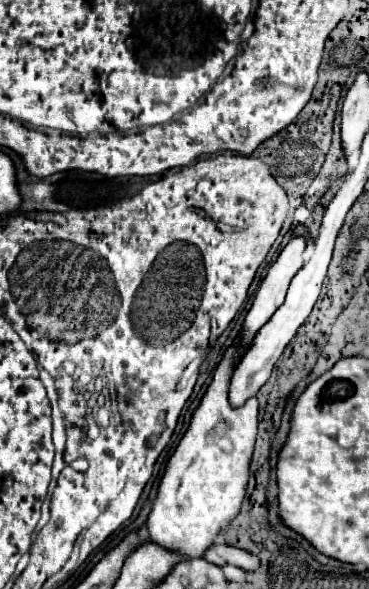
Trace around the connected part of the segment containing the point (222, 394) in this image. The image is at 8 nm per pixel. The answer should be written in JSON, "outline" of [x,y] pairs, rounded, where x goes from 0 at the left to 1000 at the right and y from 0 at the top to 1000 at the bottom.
{"outline":[[[640,576],[591,616],[580,643],[531,691],[488,756],[450,786],[407,878],[396,885],[407,915],[488,942],[499,952],[542,949],[580,925],[602,898],[634,885],[667,847],[678,783],[699,732],[702,684],[694,674],[680,674],[645,693],[623,691],[618,684],[612,667],[634,633],[618,616],[618,610],[629,610],[629,589],[640,589]]]}

